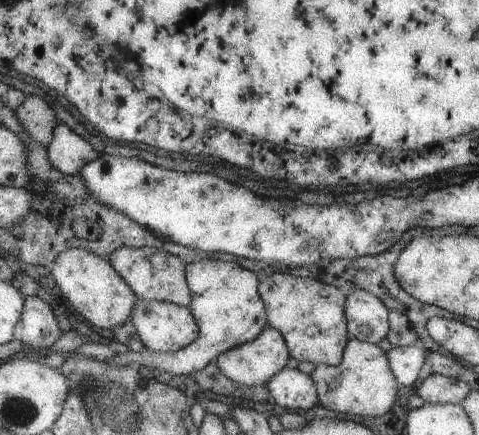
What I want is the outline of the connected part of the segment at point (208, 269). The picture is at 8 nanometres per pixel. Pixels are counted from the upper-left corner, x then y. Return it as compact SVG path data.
M208 255L185 264L185 279L190 291L188 310L198 325L198 338L176 352L163 353L154 351L116 353L108 358L110 366L136 364L140 369L154 368L180 376L202 370L208 362L215 360L218 354L234 346L254 340L266 325L266 309L258 294L258 278L252 272L232 261L216 260Z

